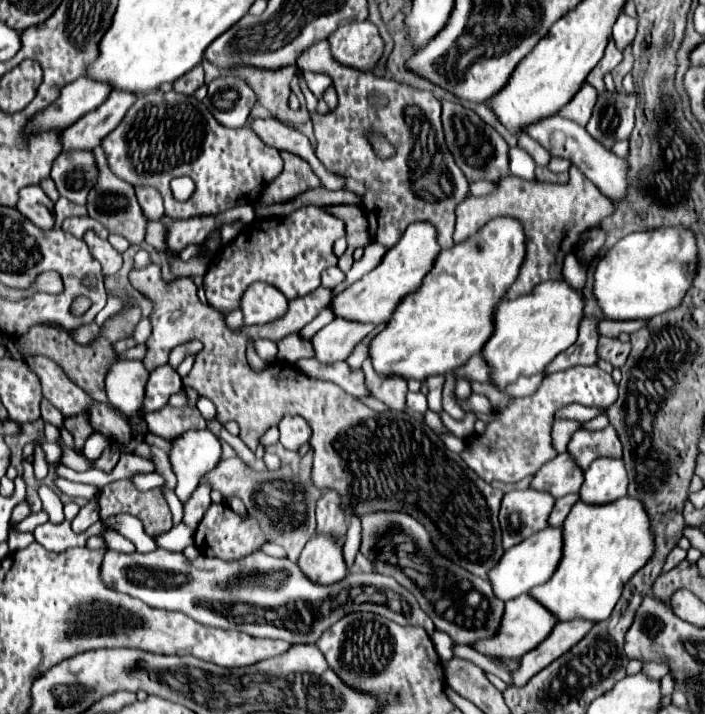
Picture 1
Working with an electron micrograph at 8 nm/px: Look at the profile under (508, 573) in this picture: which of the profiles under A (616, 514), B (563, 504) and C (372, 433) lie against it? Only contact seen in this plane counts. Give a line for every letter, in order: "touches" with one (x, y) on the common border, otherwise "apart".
A: touches (558, 564)
B: touches (554, 525)
C: touches (496, 566)

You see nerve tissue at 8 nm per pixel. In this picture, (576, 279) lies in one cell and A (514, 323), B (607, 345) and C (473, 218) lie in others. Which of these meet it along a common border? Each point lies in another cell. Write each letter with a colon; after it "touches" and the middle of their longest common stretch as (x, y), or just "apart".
A: touches (570, 284)
B: apart
C: touches (563, 261)

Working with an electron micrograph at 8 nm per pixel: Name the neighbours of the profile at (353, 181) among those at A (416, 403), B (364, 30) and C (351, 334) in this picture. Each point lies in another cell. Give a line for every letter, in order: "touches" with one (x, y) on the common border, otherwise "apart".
A: apart
B: touches (342, 63)
C: apart

